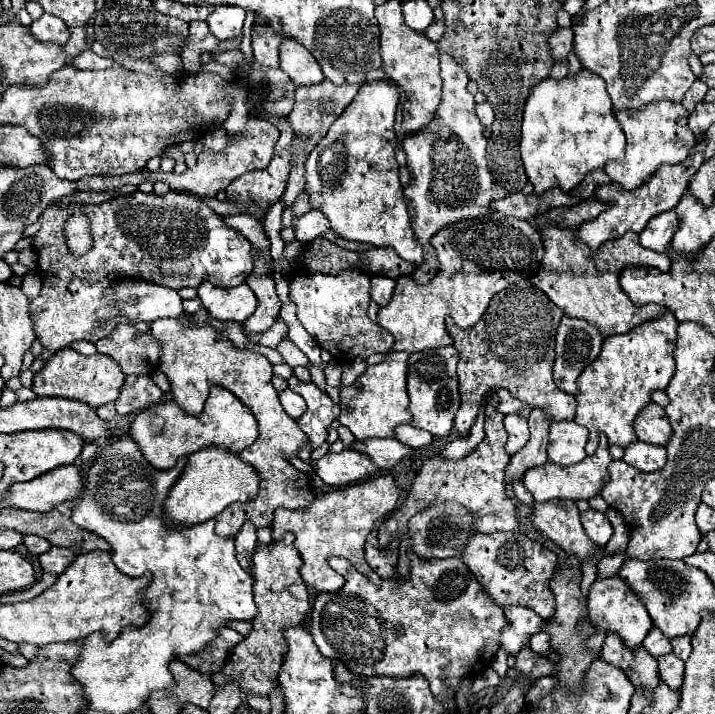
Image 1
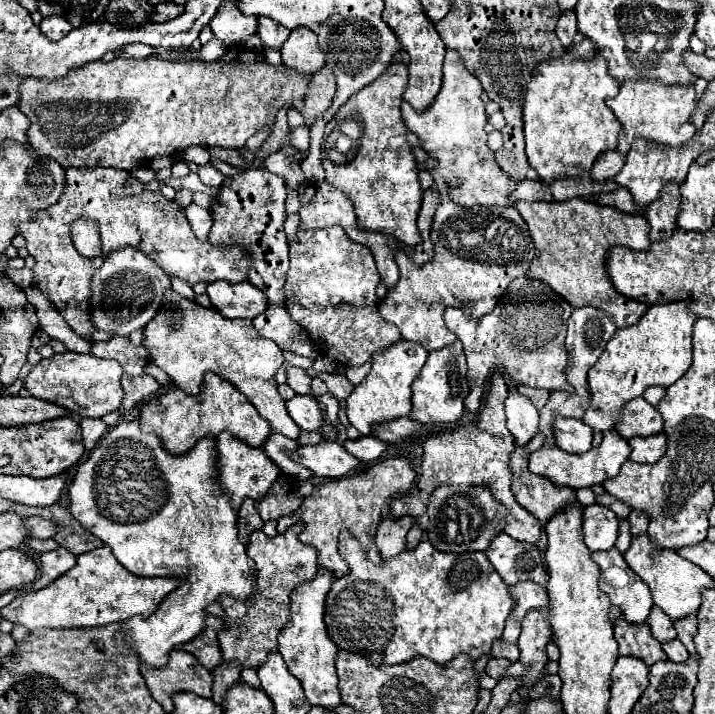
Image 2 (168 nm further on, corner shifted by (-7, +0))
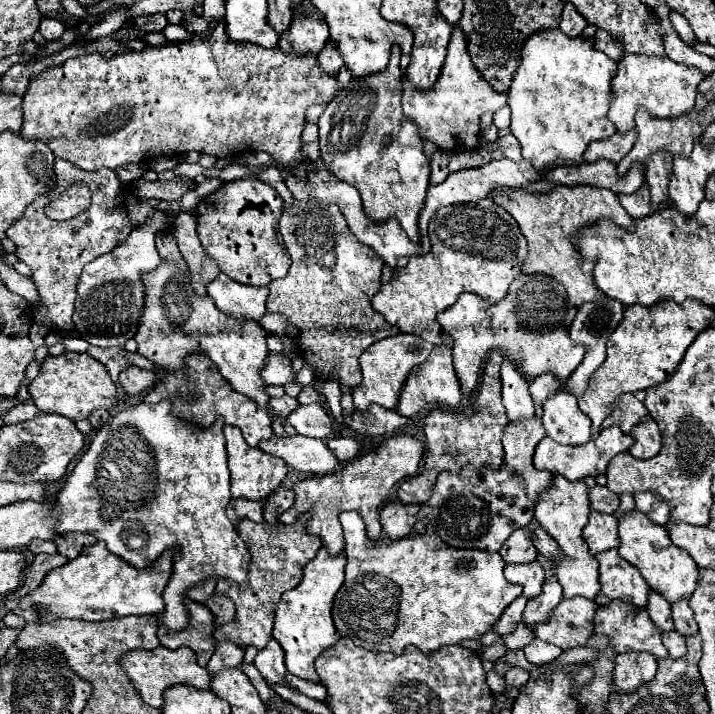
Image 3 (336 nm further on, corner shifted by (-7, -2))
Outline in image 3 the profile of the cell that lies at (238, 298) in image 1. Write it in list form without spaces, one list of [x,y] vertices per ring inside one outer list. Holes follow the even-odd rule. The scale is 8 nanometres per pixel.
[[[220,273],[208,285],[208,295],[214,299],[220,311],[232,317],[258,321],[266,313],[266,297],[268,297],[266,287],[242,285],[224,273]]]

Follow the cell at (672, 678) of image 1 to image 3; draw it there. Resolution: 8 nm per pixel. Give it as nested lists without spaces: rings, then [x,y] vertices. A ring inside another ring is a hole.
[[[678,631],[662,633],[662,643],[664,643],[664,647],[668,649],[668,653],[670,653],[672,659],[680,659],[680,657],[686,655],[686,643],[684,643],[684,637],[678,635]]]

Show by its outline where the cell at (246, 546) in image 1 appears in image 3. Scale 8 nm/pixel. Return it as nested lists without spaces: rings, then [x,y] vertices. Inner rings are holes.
[[[232,499],[230,501],[230,507],[226,509],[228,511],[228,519],[238,527],[238,523],[242,519],[250,519],[250,521],[258,521],[262,523],[264,521],[264,515],[262,515],[262,507],[264,507],[265,501],[251,501],[248,499]]]

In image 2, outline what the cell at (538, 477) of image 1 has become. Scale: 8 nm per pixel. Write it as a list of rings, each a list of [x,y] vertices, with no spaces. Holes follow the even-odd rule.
[[[606,431],[604,439],[598,447],[592,447],[590,451],[582,453],[582,455],[574,455],[574,453],[564,453],[562,449],[558,449],[554,445],[554,449],[538,449],[534,453],[530,453],[530,471],[536,475],[542,475],[550,481],[554,481],[556,485],[564,485],[570,489],[580,489],[580,487],[592,487],[596,483],[604,483],[610,477],[616,477],[620,471],[620,465],[628,459],[630,455],[630,445],[624,437],[618,437],[618,431]]]

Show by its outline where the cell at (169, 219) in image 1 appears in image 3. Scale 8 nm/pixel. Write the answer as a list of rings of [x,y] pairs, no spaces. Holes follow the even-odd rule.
[[[56,159],[54,171],[56,171],[56,193],[60,195],[76,181],[82,181],[90,187],[92,193],[90,207],[84,211],[84,215],[72,217],[68,221],[54,221],[44,211],[50,199],[38,197],[30,207],[26,207],[24,215],[12,223],[6,235],[16,245],[18,259],[32,269],[32,281],[36,283],[38,293],[44,299],[50,321],[56,323],[62,331],[74,331],[72,313],[76,301],[76,285],[82,267],[94,261],[98,255],[112,251],[136,227],[146,225],[150,215],[156,213],[156,209],[150,205],[148,199],[138,197],[138,193],[126,189],[116,177],[116,171],[112,169],[102,167],[98,171],[84,171],[74,163]]]

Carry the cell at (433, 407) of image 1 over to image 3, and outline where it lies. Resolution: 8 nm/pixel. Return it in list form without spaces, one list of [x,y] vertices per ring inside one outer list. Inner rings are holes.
[[[444,337],[444,343],[436,345],[430,357],[422,365],[414,367],[414,371],[408,375],[400,393],[398,413],[404,417],[414,417],[424,409],[434,409],[434,407],[456,409],[460,407],[460,401],[462,401],[462,393],[460,393],[460,381],[454,369],[454,361],[452,361],[452,339]]]

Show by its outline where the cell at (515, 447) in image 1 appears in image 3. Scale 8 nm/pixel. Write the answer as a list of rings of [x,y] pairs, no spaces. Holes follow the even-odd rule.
[[[506,359],[500,369],[502,375],[502,401],[506,407],[508,421],[518,423],[522,419],[534,417],[534,403],[528,393],[528,381],[520,371]]]

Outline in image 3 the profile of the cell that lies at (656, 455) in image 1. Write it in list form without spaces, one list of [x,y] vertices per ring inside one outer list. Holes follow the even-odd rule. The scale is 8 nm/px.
[[[648,419],[646,423],[640,423],[632,431],[634,437],[634,447],[630,447],[630,455],[636,459],[650,459],[656,457],[662,449],[662,433],[654,419]]]

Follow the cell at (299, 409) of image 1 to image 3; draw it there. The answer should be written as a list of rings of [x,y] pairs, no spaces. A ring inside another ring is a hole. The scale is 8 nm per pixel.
[[[310,403],[310,405],[298,405],[286,421],[304,437],[318,437],[326,439],[332,431],[332,421],[324,407],[320,403]]]

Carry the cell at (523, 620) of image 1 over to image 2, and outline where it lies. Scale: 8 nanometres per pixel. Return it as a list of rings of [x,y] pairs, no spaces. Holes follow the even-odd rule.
[[[520,581],[518,585],[510,587],[510,595],[514,599],[514,611],[512,615],[522,621],[522,617],[528,613],[528,609],[538,609],[548,605],[548,593],[542,585],[536,585],[534,581]]]

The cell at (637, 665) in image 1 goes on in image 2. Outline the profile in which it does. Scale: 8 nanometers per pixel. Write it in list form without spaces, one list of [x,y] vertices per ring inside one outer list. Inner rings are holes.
[[[618,617],[614,621],[614,637],[618,641],[620,655],[640,657],[642,661],[646,661],[646,665],[654,665],[656,661],[666,659],[662,645],[652,637],[646,623],[630,625],[624,621],[624,617]]]

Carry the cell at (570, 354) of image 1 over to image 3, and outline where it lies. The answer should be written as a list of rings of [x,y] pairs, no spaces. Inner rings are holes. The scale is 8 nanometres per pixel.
[[[620,301],[584,303],[584,305],[578,309],[578,313],[576,313],[576,317],[574,317],[572,325],[570,325],[570,339],[572,339],[574,343],[580,343],[580,345],[586,347],[586,357],[584,357],[584,361],[578,365],[578,369],[570,375],[570,379],[566,381],[566,391],[572,393],[574,397],[582,397],[582,395],[584,395],[592,371],[596,371],[596,369],[602,365],[602,361],[606,359],[606,341],[608,341],[610,333],[620,325],[622,313],[624,313],[624,305],[622,305]]]

